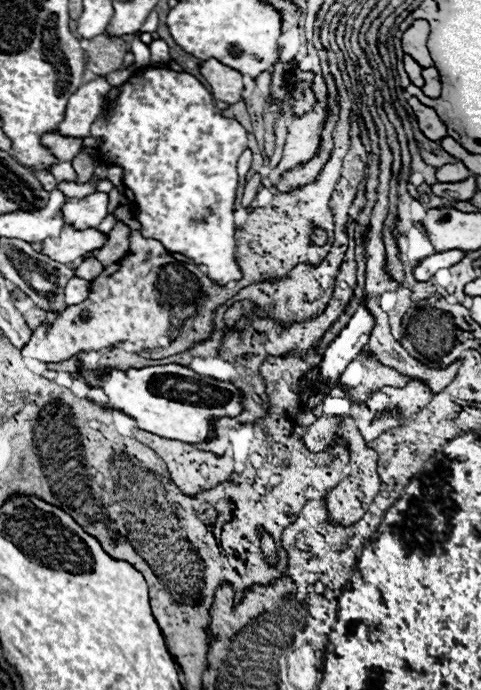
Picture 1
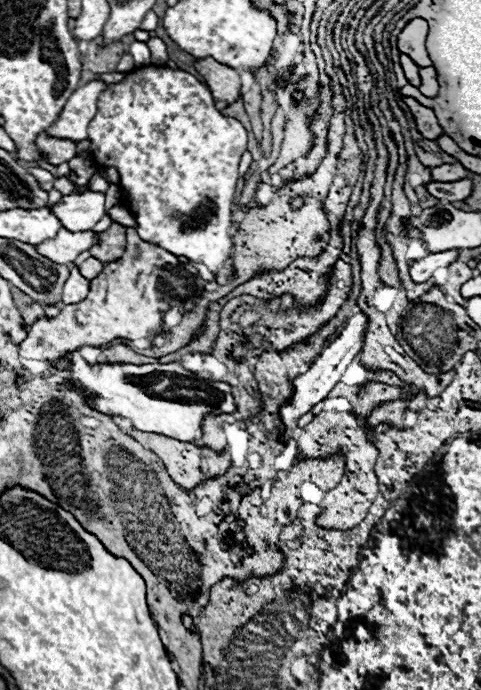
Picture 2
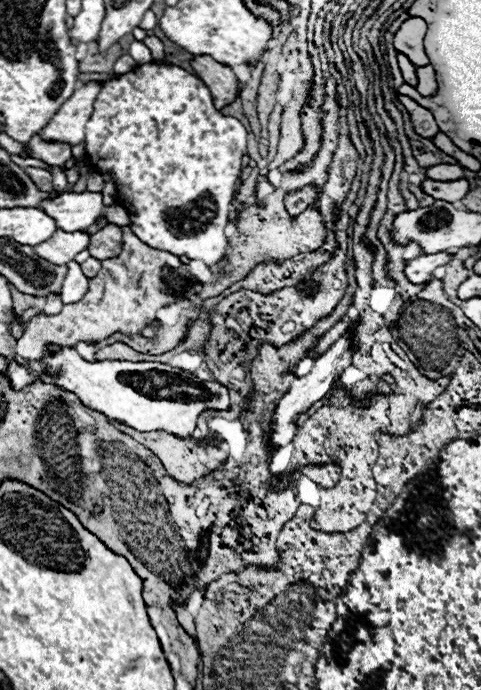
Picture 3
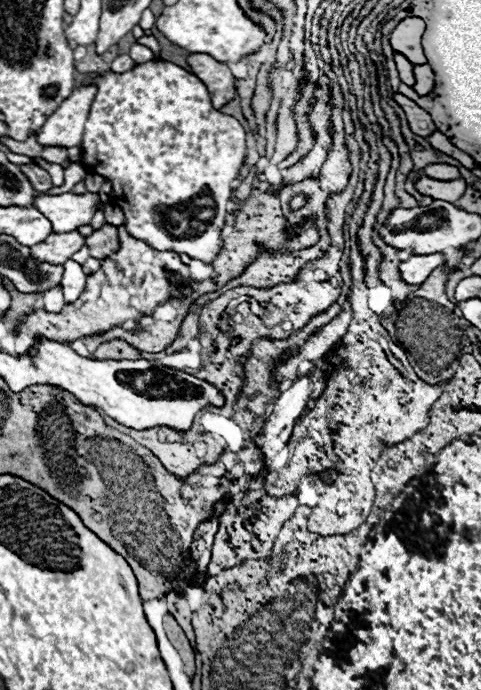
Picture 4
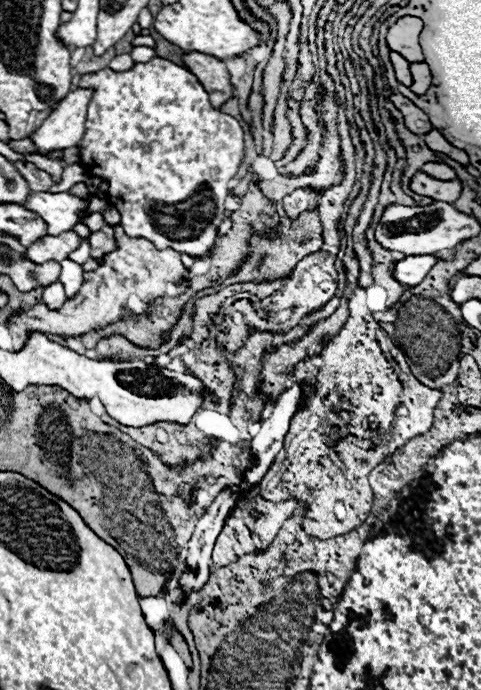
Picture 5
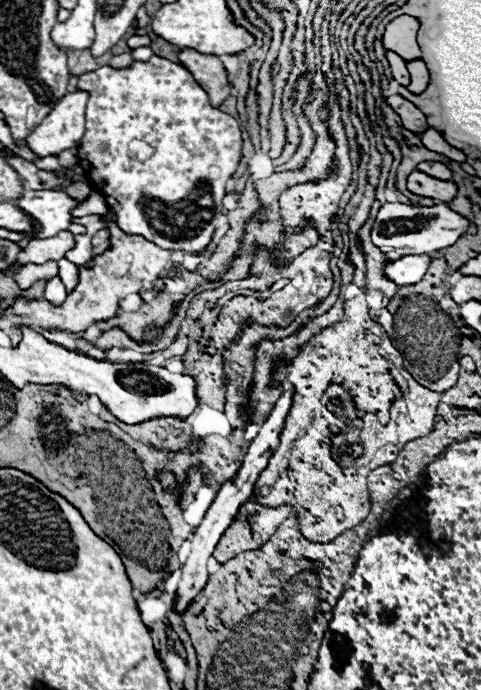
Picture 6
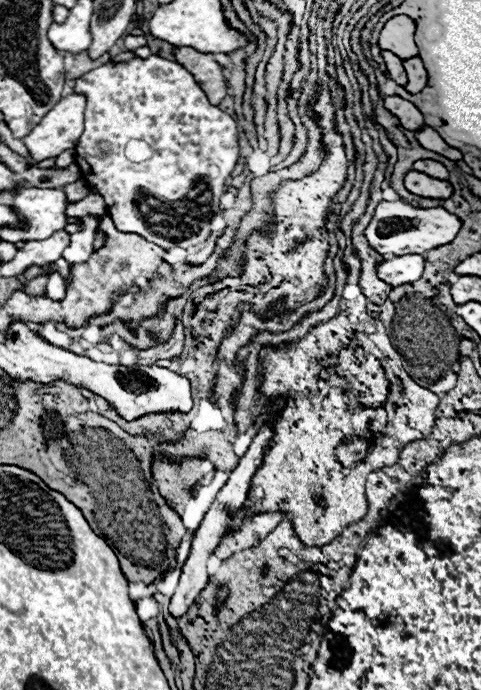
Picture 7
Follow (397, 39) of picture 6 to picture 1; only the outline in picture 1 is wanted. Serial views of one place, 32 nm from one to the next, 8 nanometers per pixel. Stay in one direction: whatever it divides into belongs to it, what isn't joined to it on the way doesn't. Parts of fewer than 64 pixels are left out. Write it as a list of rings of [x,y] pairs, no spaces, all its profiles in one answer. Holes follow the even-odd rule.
[[[414,20],[412,26],[402,34],[402,50],[412,56],[422,68],[428,68],[428,64],[434,66],[430,52],[426,48],[426,40],[430,34],[430,26],[426,20]]]

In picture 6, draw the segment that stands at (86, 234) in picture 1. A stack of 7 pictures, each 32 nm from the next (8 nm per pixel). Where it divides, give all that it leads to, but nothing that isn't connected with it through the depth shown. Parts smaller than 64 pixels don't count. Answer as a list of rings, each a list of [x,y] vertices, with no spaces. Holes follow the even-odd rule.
[[[64,230],[58,236],[54,236],[52,242],[30,240],[30,244],[26,244],[22,252],[16,256],[16,262],[24,266],[24,264],[44,264],[48,260],[60,260],[64,258],[64,252],[72,246],[74,246],[74,234]]]

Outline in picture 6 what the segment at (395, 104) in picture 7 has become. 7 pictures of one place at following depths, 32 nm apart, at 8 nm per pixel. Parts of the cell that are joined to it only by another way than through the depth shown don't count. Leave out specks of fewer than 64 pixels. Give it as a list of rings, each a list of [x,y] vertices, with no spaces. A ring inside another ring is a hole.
[[[388,96],[386,104],[402,118],[402,126],[408,128],[410,132],[424,132],[424,128],[428,128],[426,124],[426,116],[406,98],[402,96]]]

